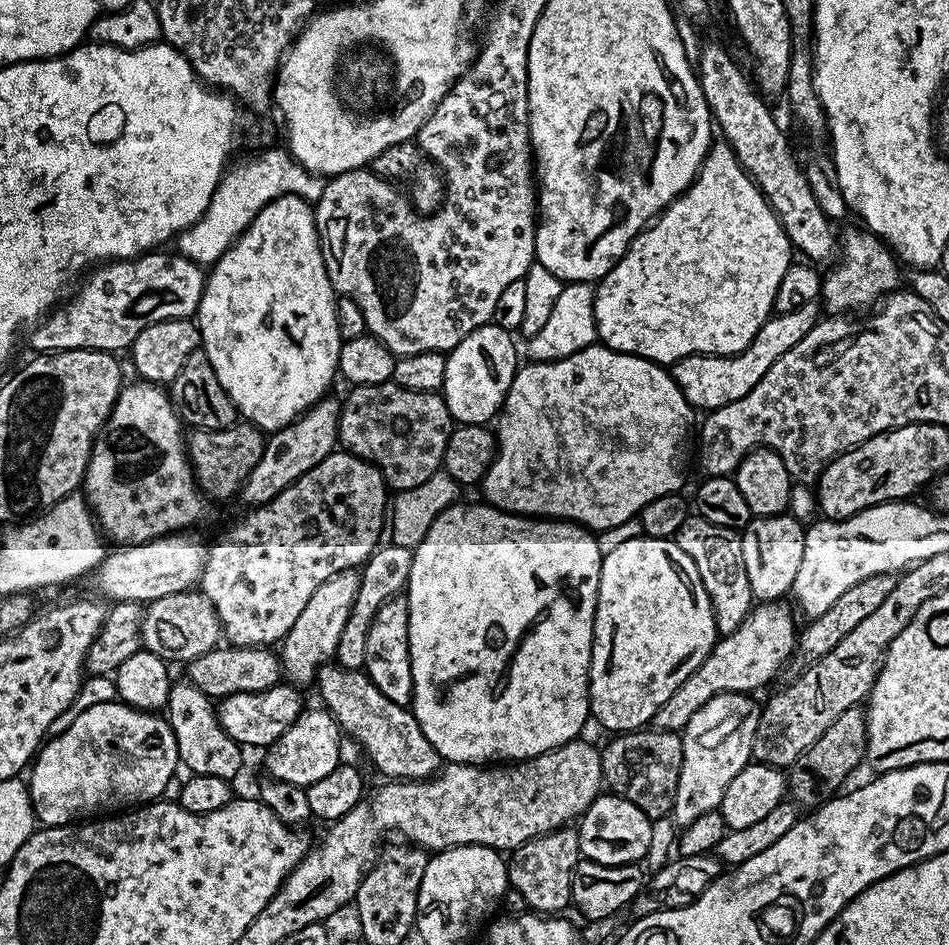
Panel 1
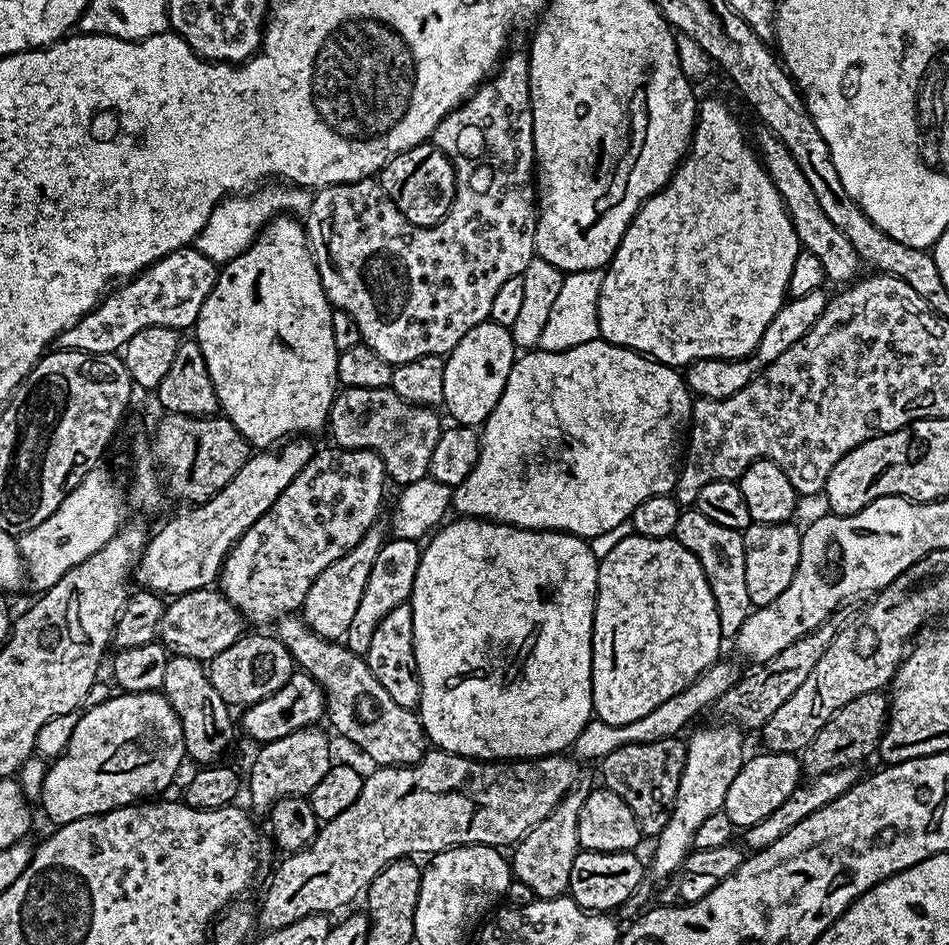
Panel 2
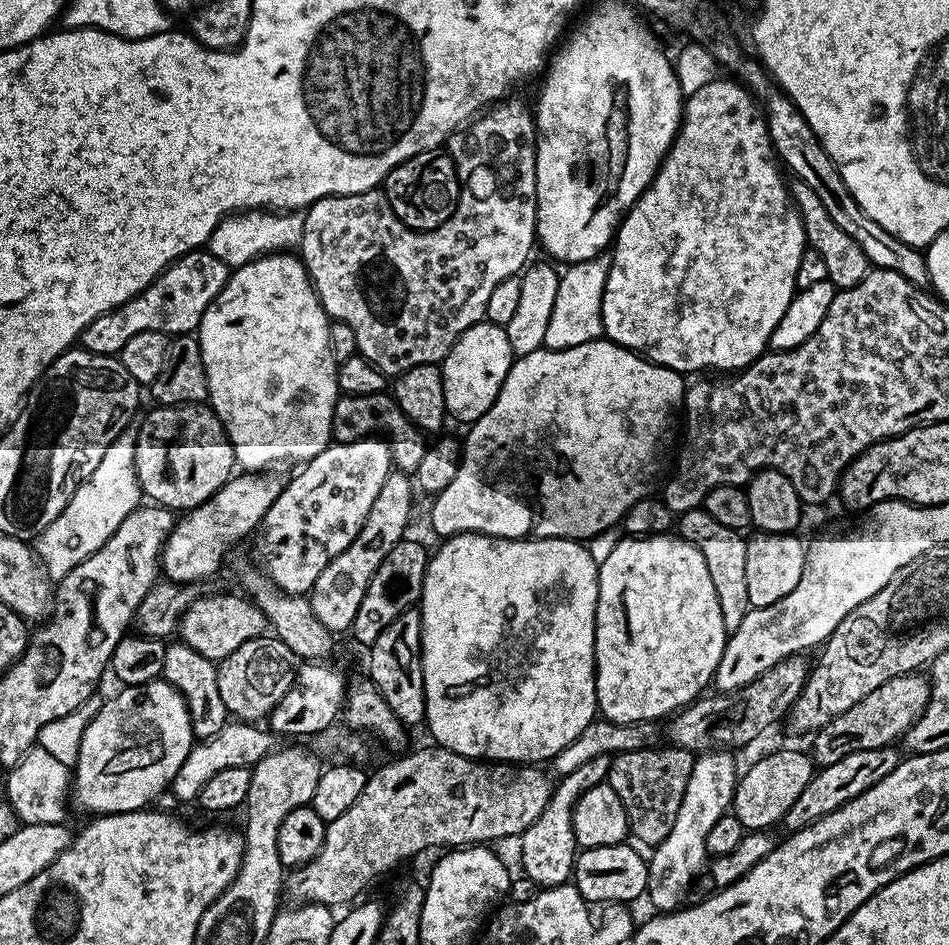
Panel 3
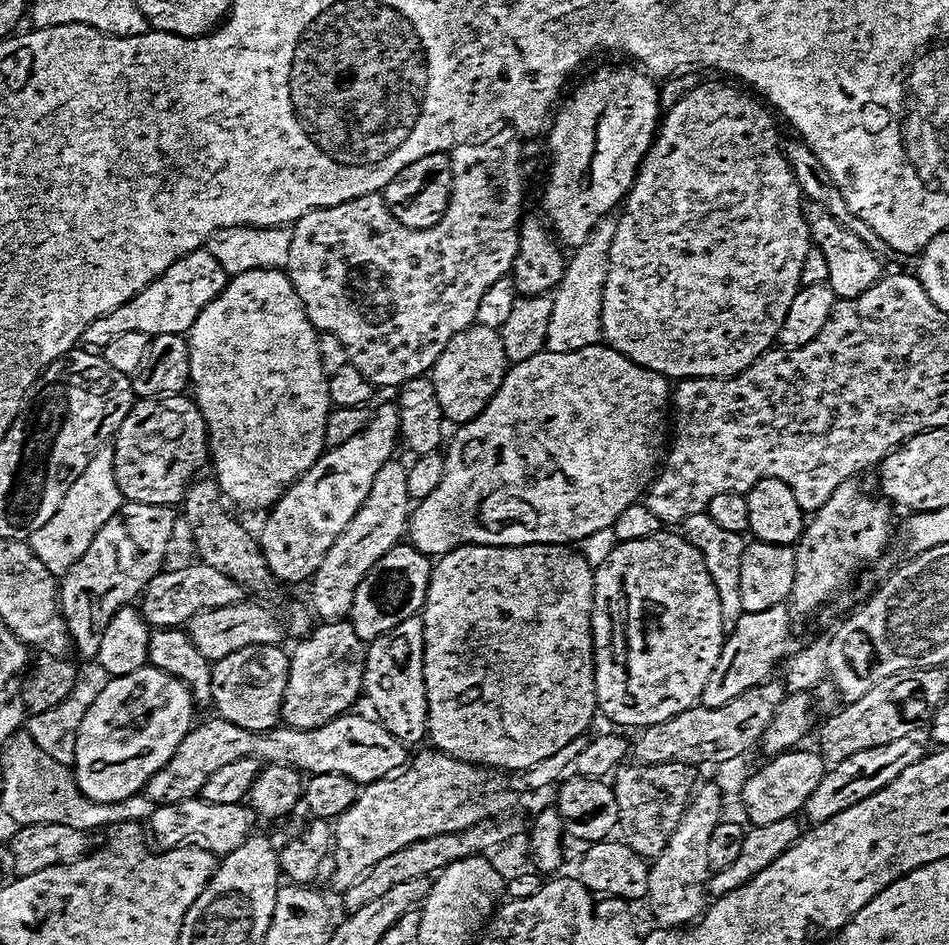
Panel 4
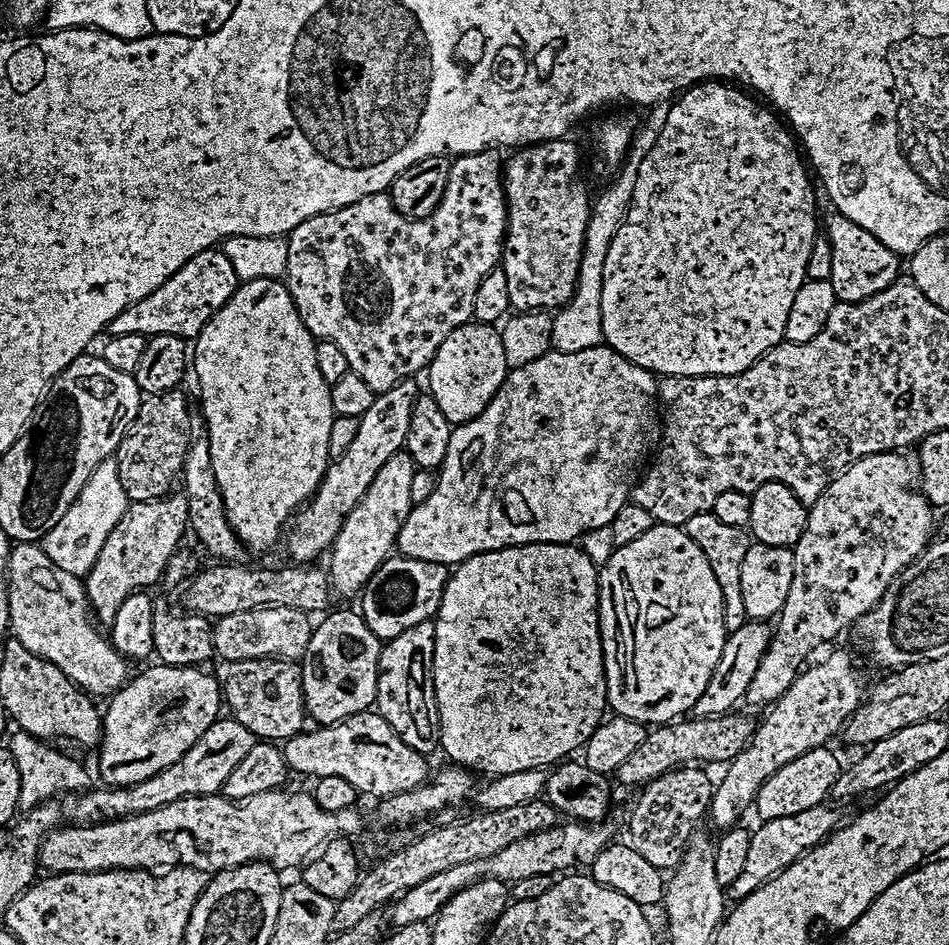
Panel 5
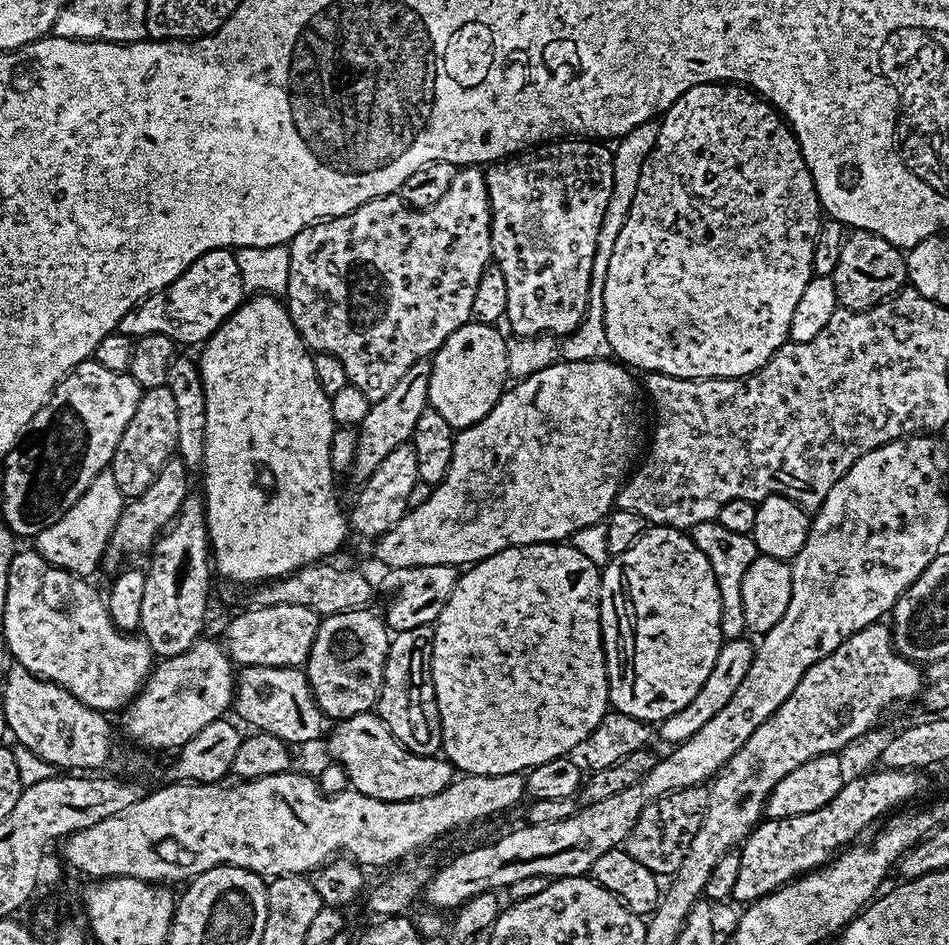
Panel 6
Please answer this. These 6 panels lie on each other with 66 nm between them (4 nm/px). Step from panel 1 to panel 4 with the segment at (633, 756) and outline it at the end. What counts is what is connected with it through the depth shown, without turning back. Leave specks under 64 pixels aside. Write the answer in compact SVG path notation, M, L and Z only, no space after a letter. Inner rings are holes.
M625 762L616 769L610 783L614 790L614 798L618 802L619 831L624 831L623 839L640 856L654 858L670 842L674 830L678 830L678 822L691 800L694 789L697 787L697 769L682 762L662 762L661 764L638 764Z

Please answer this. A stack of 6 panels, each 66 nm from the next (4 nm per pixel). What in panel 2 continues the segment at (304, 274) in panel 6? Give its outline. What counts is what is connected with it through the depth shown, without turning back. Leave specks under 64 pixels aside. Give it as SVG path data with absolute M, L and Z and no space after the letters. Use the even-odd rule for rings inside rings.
M509 55L495 69L494 75L487 82L480 85L459 108L433 130L430 140L436 147L442 149L448 155L448 160L456 171L456 197L450 206L450 210L433 228L414 226L394 206L394 202L382 190L382 186L372 178L355 180L349 184L329 184L328 187L319 189L312 197L312 205L306 214L306 231L308 233L308 246L312 250L312 257L318 266L318 274L322 278L324 293L328 296L328 302L333 309L346 310L354 322L358 322L360 339L370 346L372 350L387 364L393 366L402 362L412 362L414 358L423 356L443 356L448 353L474 330L474 326L485 323L490 317L490 306L494 306L494 294L508 279L522 276L529 266L536 250L536 217L538 215L538 193L534 183L534 138L532 137L532 109L530 107L530 82L528 81L528 61Z

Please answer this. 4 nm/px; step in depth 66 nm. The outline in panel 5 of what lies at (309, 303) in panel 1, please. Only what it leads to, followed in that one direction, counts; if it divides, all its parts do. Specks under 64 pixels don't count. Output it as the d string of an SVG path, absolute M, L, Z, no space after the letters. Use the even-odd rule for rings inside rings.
M254 278L237 283L234 294L194 337L194 347L190 352L190 364L194 372L196 368L196 380L200 383L200 404L204 407L204 420L208 423L206 435L210 458L214 466L214 478L218 482L220 493L224 499L224 509L228 515L230 526L249 549L275 546L276 539L279 536L281 539L282 529L289 523L290 517L320 485L324 471L330 463L328 443L330 442L330 426L334 413L330 402L330 386L324 381L321 371L318 370L316 345L317 341L310 334L310 330L306 330L306 326L294 306L294 298L288 292L287 283L283 279L271 280L270 278Z

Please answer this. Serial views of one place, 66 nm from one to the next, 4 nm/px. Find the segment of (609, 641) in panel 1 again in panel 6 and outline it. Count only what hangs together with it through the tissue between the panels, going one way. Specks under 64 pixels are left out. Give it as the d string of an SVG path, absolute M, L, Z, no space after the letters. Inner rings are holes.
M649 527L644 535L638 538L638 542L634 542L634 546L630 546L630 550L611 557L603 565L600 577L600 638L604 642L604 661L608 667L608 703L615 711L645 722L659 722L670 718L670 714L682 710L682 706L686 706L686 702L690 702L690 698L694 698L694 694L698 694L698 690L702 690L706 678L710 678L710 670L714 670L722 647L720 591L716 585L714 574L710 570L710 562L704 557L702 550L698 550L691 535L674 528Z

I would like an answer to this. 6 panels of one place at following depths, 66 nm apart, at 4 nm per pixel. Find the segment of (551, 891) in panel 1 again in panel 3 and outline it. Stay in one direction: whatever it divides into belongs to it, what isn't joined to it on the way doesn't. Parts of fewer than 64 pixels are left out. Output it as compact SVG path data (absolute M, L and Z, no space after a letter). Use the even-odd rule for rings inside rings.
M598 756L590 758L588 762L582 762L578 770L559 777L558 783L553 787L550 802L538 814L538 818L529 828L520 833L520 864L523 875L532 879L541 889L553 888L559 884L569 883L572 875L572 865L576 862L578 845L574 838L574 826L572 825L572 809L580 795L590 790L595 784L607 781L608 771L612 765L612 756Z

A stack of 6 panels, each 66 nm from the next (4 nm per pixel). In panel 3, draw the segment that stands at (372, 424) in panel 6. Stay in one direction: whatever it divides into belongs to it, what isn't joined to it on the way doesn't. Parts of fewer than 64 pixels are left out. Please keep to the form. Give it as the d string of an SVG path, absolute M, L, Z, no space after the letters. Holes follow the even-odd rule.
M369 438L367 440L355 440L349 444L329 444L322 454L307 461L304 468L292 481L285 483L280 489L278 498L266 510L266 514L260 519L260 526L254 533L256 540L256 560L259 571L265 572L276 587L282 592L293 594L311 593L318 574L333 560L362 530L366 522L366 514L370 514L370 506L374 506L374 498L378 498L378 490L382 488L382 482L393 471L392 450L388 447L387 440L383 438Z

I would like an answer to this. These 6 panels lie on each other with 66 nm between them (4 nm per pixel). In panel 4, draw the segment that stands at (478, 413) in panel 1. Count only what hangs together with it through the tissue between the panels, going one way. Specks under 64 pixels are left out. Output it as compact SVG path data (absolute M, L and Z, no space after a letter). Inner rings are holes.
M481 324L462 330L446 342L442 354L438 354L430 379L438 394L438 402L444 411L445 421L459 426L473 420L504 381L506 359L500 333L495 328Z

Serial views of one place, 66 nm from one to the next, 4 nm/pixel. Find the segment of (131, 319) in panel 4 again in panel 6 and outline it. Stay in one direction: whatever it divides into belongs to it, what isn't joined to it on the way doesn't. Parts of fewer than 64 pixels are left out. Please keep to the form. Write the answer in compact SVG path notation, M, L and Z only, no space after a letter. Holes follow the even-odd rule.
M215 248L202 254L174 283L161 292L147 296L122 318L121 336L139 338L150 334L166 334L177 345L203 345L222 326L230 314L246 299L242 274L238 274L236 254L230 248Z

